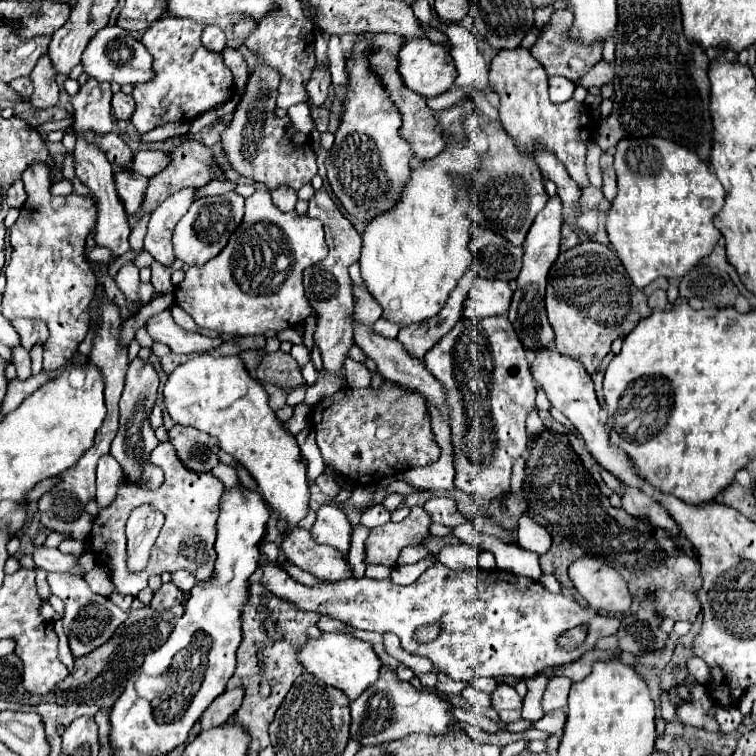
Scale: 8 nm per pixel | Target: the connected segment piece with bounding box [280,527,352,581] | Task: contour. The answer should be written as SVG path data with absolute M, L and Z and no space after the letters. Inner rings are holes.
M302 527L288 533L282 539L280 549L290 563L298 565L308 573L314 573L320 579L338 581L338 579L352 577L348 561L344 561L344 557L336 549L314 543L310 531Z

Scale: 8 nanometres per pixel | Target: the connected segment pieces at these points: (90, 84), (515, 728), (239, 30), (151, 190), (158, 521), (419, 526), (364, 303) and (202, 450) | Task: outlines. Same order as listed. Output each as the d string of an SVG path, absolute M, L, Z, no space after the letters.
M88 77L88 81L72 97L74 129L78 133L92 129L100 135L112 131L114 123L110 115L110 99L112 99L110 83L100 83L94 81L94 77Z
M518 719L518 721L512 721L512 723L504 723L504 729L510 731L510 733L524 733L528 729L534 727L534 721L528 721L528 719Z
M242 17L242 19L234 25L232 33L234 33L234 35L238 35L238 37L244 41L244 39L246 39L246 35L250 35L250 33L254 31L254 25L256 25L256 21L254 21L254 19L250 19L250 17Z
M194 139L178 143L170 149L170 165L150 179L142 209L154 211L170 193L182 187L202 187L212 181L212 161L212 151L206 145Z
M140 505L132 511L126 523L128 537L128 571L138 573L146 559L150 557L150 549L162 529L164 515L150 505Z
M412 507L410 515L400 523L384 523L370 529L370 535L364 543L364 563L366 565L384 565L396 567L398 553L404 547L418 547L424 539L430 537L430 515L422 507Z
M354 285L356 309L354 317L364 325L373 325L382 316L382 307L366 289Z
M174 425L170 431L170 443L176 447L180 461L198 473L212 471L218 463L218 441L206 433L196 431L194 427Z

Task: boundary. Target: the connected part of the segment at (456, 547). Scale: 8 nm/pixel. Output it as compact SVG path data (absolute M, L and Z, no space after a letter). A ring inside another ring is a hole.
M462 541L446 545L438 553L438 559L450 569L476 569L478 567L476 549L468 543L462 543Z

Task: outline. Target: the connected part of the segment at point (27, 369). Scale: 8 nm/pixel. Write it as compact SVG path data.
M21 347L12 350L12 362L16 369L16 376L20 380L26 380L31 373L31 358L29 352Z

